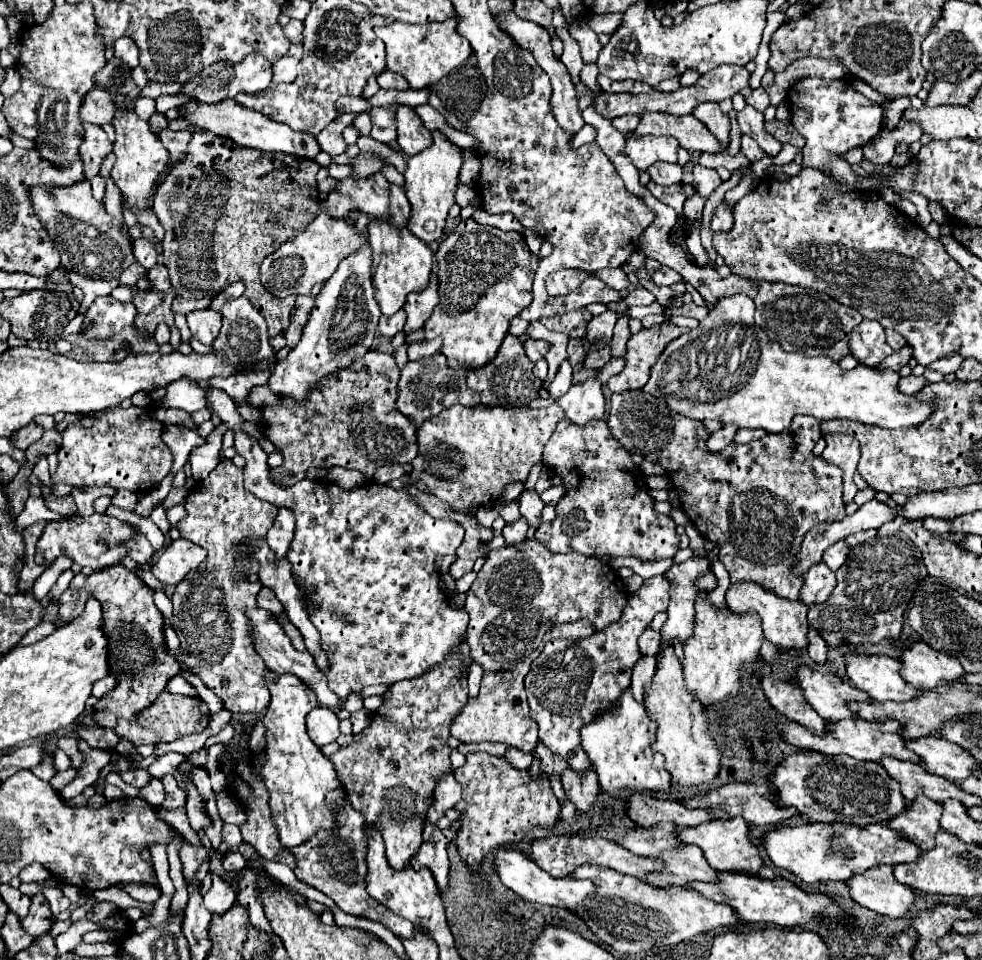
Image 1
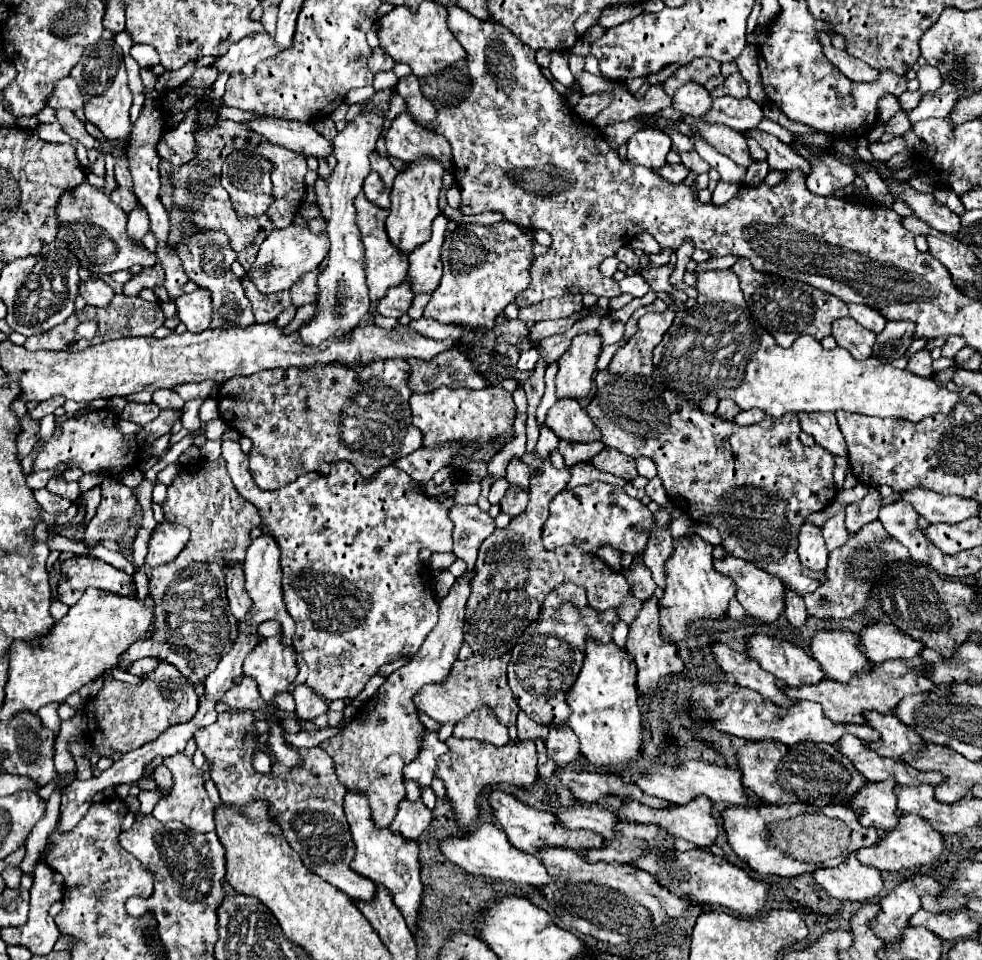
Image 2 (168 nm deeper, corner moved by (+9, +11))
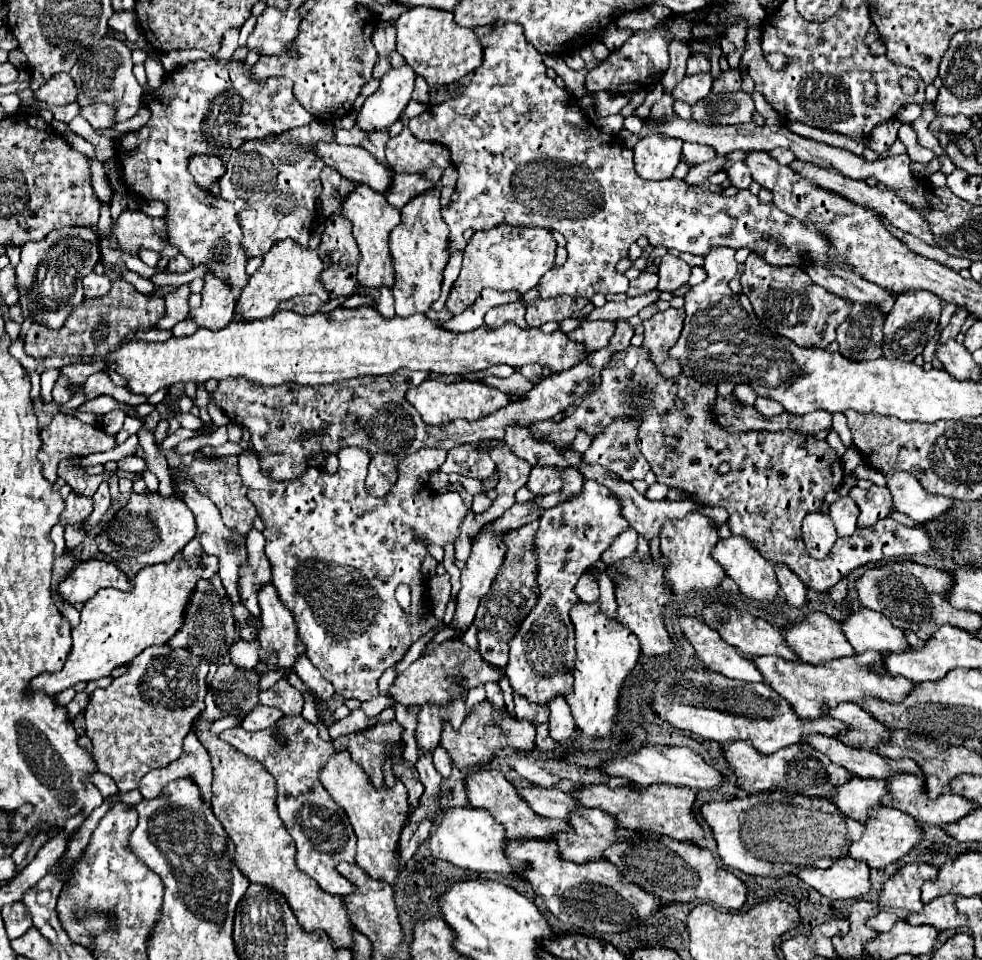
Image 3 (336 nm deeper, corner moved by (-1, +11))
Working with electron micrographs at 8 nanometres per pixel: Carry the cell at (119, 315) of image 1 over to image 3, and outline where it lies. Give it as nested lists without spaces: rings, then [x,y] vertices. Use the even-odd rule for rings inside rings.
[[[90,272],[88,276],[84,276],[82,280],[84,284],[84,296],[86,298],[100,298],[100,296],[106,296],[112,288],[112,282],[108,276],[98,276],[94,272]]]

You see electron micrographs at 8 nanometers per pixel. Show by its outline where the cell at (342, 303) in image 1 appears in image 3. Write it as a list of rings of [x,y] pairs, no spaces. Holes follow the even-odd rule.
[[[410,66],[392,68],[388,74],[384,74],[384,78],[380,80],[380,88],[364,100],[356,122],[358,128],[362,128],[366,134],[390,128],[410,102],[414,78],[416,72]]]

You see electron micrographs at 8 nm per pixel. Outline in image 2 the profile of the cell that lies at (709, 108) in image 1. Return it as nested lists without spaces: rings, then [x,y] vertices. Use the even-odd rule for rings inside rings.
[[[686,82],[682,88],[678,88],[674,92],[672,106],[686,116],[700,118],[712,106],[712,98],[704,86],[696,84],[696,82]]]

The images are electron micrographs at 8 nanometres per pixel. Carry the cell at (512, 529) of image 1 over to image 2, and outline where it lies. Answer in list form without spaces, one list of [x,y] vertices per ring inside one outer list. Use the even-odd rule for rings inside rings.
[[[510,486],[506,496],[502,498],[500,506],[502,506],[502,512],[510,514],[512,518],[518,516],[520,512],[524,512],[526,504],[528,504],[528,492],[530,488],[516,488],[516,486]]]

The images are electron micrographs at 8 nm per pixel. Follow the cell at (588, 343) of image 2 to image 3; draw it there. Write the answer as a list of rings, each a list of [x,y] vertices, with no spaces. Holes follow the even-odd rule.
[[[596,320],[596,322],[584,322],[578,330],[568,334],[568,338],[586,344],[586,354],[592,354],[596,350],[606,348],[612,334],[614,334],[614,322]]]

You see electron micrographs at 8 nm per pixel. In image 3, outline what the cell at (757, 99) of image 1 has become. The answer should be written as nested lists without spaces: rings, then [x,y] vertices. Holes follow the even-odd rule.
[[[730,70],[730,72],[722,72],[718,80],[714,80],[712,92],[714,94],[726,94],[726,92],[738,92],[742,86],[742,74],[740,70]]]

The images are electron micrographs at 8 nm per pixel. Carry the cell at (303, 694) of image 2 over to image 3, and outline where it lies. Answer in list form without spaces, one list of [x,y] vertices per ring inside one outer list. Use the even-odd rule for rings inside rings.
[[[302,656],[298,660],[298,664],[294,666],[294,672],[300,676],[300,680],[310,688],[310,692],[322,700],[328,702],[334,696],[334,686],[310,664],[310,660],[306,660],[306,656]]]

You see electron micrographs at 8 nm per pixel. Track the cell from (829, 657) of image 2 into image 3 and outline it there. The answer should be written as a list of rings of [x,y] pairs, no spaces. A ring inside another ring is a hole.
[[[824,612],[808,614],[802,622],[784,628],[786,644],[808,664],[826,664],[826,660],[854,656],[840,622]]]

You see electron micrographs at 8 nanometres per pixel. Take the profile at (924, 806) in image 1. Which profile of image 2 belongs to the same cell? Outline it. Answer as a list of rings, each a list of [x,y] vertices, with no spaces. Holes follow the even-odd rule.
[[[892,780],[868,782],[850,800],[852,812],[860,818],[862,826],[874,826],[876,830],[896,828],[896,794],[892,792]]]

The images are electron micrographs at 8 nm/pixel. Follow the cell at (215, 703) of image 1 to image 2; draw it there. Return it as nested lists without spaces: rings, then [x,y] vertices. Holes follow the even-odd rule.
[[[146,657],[134,662],[127,670],[133,675],[143,675],[154,670],[159,664],[159,659],[156,657]]]

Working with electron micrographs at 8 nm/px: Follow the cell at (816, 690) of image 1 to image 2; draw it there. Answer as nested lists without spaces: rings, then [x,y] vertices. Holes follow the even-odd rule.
[[[754,634],[746,642],[746,654],[750,660],[758,662],[762,670],[774,674],[784,684],[814,684],[824,678],[816,660],[802,648],[790,644],[784,636],[772,638],[768,634]]]

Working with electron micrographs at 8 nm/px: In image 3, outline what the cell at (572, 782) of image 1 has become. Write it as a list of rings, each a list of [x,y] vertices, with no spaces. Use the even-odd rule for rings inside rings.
[[[562,696],[554,698],[550,704],[550,736],[558,742],[558,744],[564,744],[568,742],[574,732],[576,732],[576,724],[574,724],[574,718],[570,714],[570,706],[566,704],[566,700]]]

